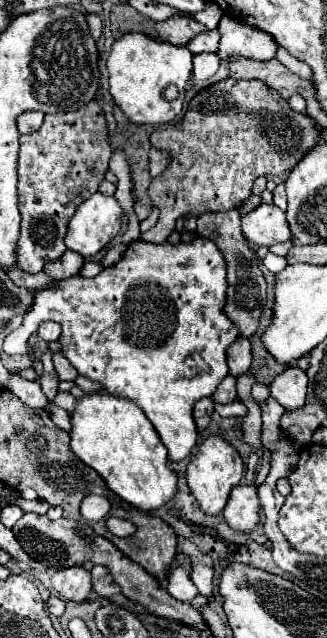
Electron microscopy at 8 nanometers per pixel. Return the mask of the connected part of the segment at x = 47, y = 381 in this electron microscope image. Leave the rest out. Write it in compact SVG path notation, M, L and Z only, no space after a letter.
M44 354L44 374L40 378L40 386L46 394L48 400L54 400L54 396L58 394L58 384L60 384L60 378L52 366L52 354Z

